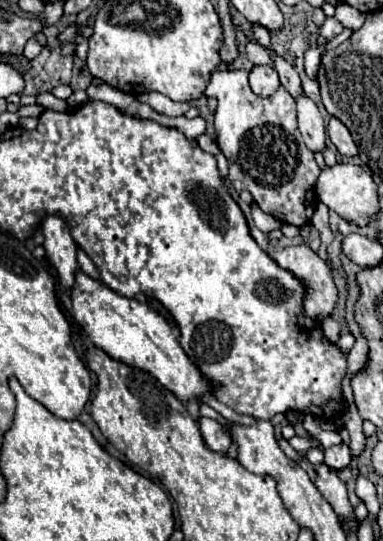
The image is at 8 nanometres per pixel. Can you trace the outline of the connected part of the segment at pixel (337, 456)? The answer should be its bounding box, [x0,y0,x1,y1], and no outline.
[324,444,350,470]

